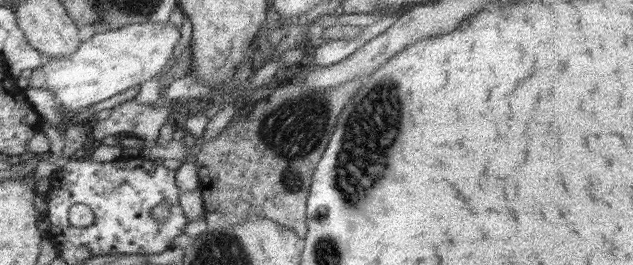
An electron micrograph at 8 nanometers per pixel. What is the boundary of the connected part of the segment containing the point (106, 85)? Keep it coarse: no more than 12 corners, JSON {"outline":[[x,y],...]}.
{"outline":[[170,22],[96,32],[47,57],[28,87],[77,113],[154,78]]}

